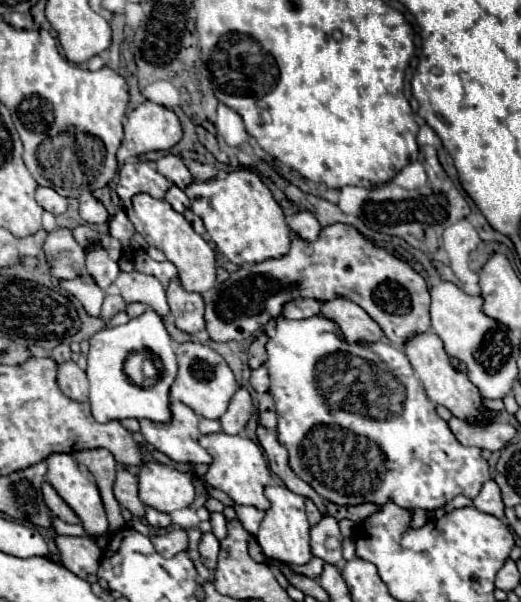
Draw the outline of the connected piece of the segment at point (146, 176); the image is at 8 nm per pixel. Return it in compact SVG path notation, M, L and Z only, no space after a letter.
M134 162L124 164L120 168L120 182L116 186L116 194L120 198L120 208L132 200L136 194L150 194L152 198L164 198L170 182L150 164L150 162Z

